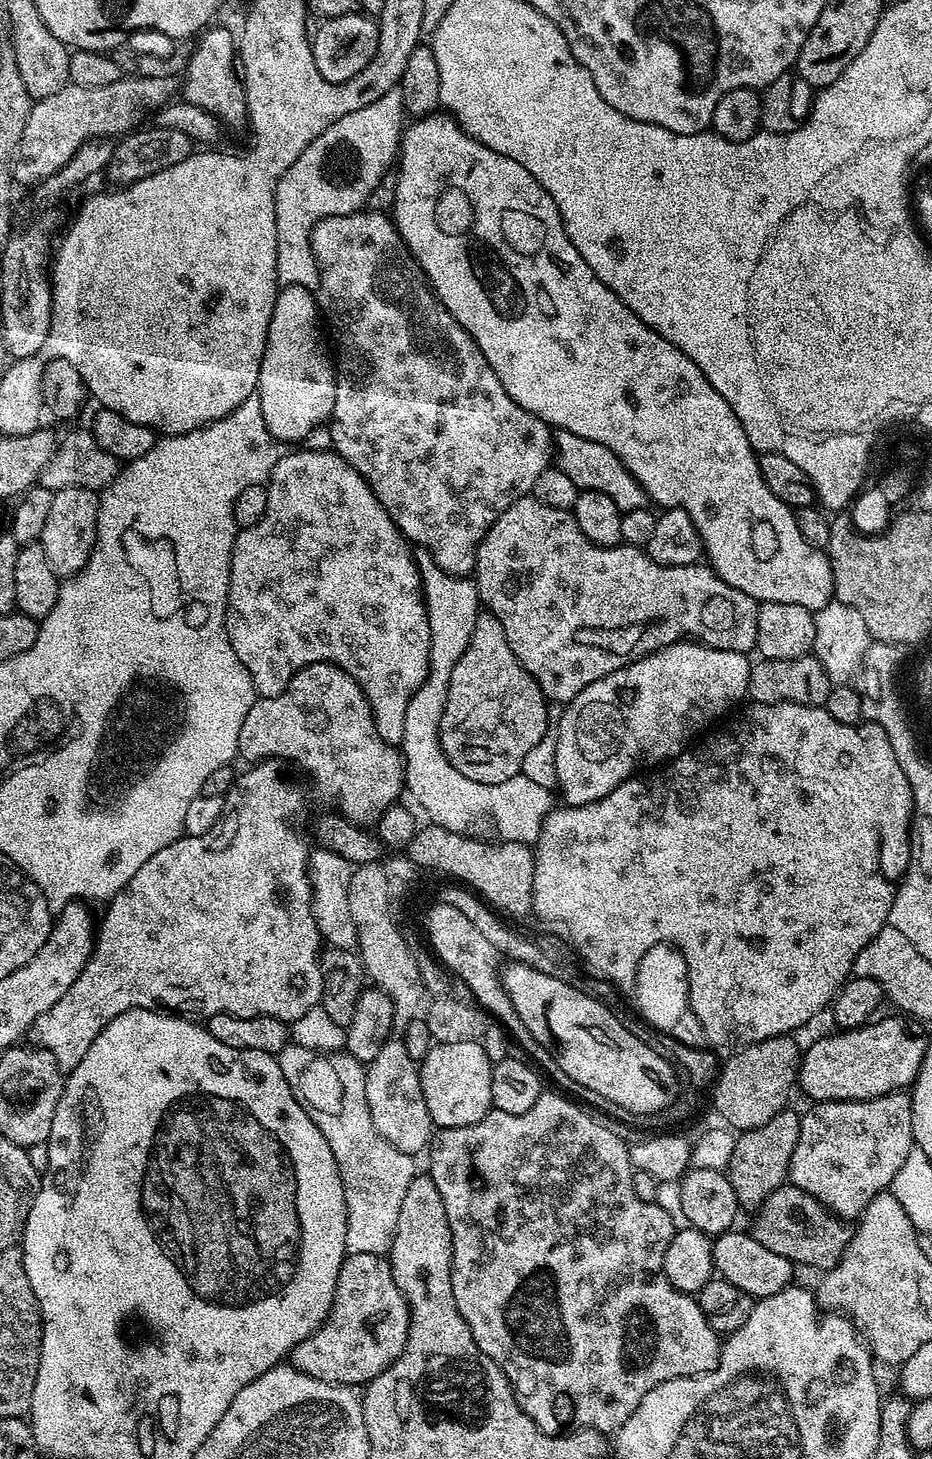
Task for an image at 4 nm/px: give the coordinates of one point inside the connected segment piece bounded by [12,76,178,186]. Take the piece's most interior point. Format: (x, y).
(58, 124)

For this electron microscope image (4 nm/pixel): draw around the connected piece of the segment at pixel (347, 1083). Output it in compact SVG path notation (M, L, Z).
M288 1043L279 1054L280 1069L290 1082L294 1098L310 1114L314 1126L322 1130L330 1150L334 1150L334 1162L338 1162L338 1174L344 1183L344 1197L348 1221L346 1222L346 1246L354 1254L385 1255L391 1249L394 1230L398 1226L398 1210L402 1210L402 1198L410 1182L418 1174L413 1153L398 1150L378 1134L374 1118L370 1118L370 1106L366 1102L366 1068L365 1065L349 1056L344 1050L338 1052L315 1052L306 1046Z

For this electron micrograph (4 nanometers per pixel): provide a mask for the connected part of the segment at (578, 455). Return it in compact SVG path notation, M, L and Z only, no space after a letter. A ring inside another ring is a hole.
M557 431L554 436L554 464L570 478L570 482L574 482L576 488L586 492L598 490L598 494L608 495L621 514L649 507L646 490L642 490L634 474L622 466L618 454L598 442L590 442L590 438L578 438L578 434Z

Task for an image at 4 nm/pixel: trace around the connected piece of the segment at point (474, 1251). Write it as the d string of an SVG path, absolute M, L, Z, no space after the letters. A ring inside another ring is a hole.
M541 1091L538 1102L534 1102L526 1114L490 1110L476 1124L439 1129L427 1153L428 1164L432 1167L430 1175L434 1186L438 1186L438 1194L442 1194L442 1206L446 1206L446 1218L452 1231L454 1302L458 1306L458 1314L466 1318L466 1326L470 1326L470 1334L474 1334L474 1342L482 1354L490 1357L506 1374L518 1406L522 1406L538 1430L551 1436L561 1435L562 1430L582 1428L612 1434L628 1421L630 1414L634 1414L642 1398L646 1398L654 1386L667 1380L701 1376L703 1372L714 1371L720 1361L722 1336L713 1330L710 1322L706 1322L699 1299L678 1291L664 1277L666 1246L670 1246L674 1231L670 1214L666 1214L662 1206L642 1202L642 1198L634 1194L634 1169L628 1160L628 1145L618 1138L618 1134L608 1129L607 1123L601 1122L575 1099L559 1091L551 1091Z

